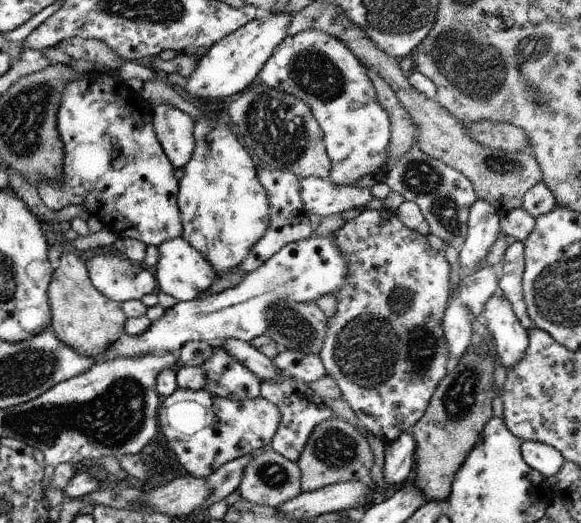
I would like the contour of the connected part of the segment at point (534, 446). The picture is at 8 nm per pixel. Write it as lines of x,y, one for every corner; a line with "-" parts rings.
523,441
521,454
524,461
544,477
555,476
564,465
564,457
554,447
538,441

